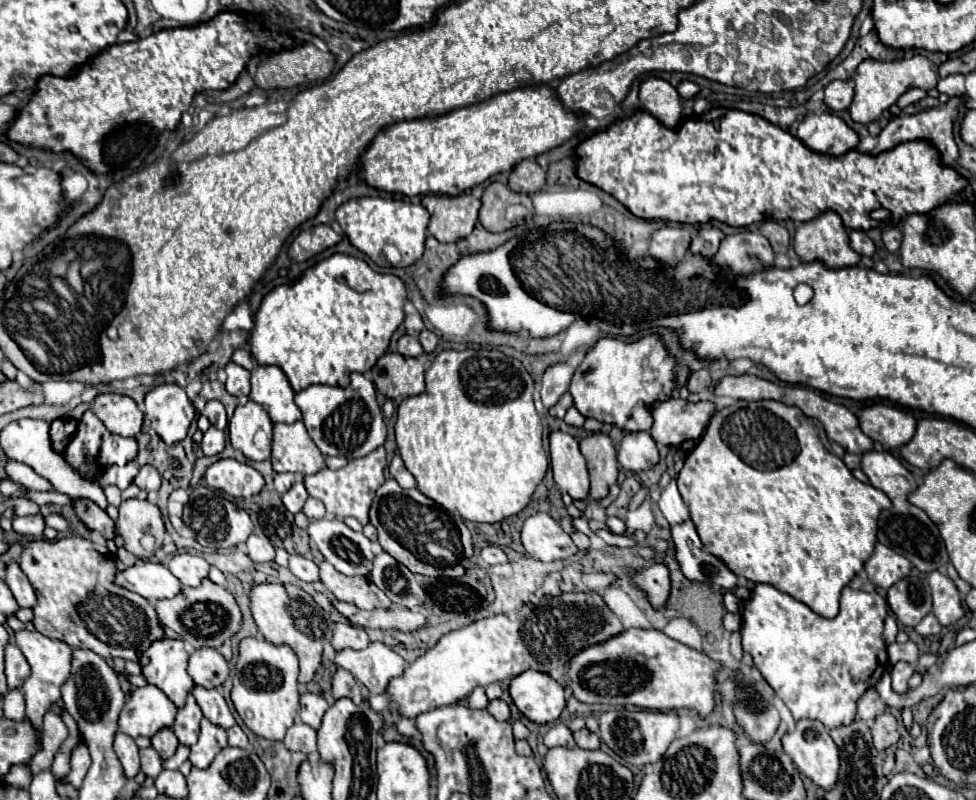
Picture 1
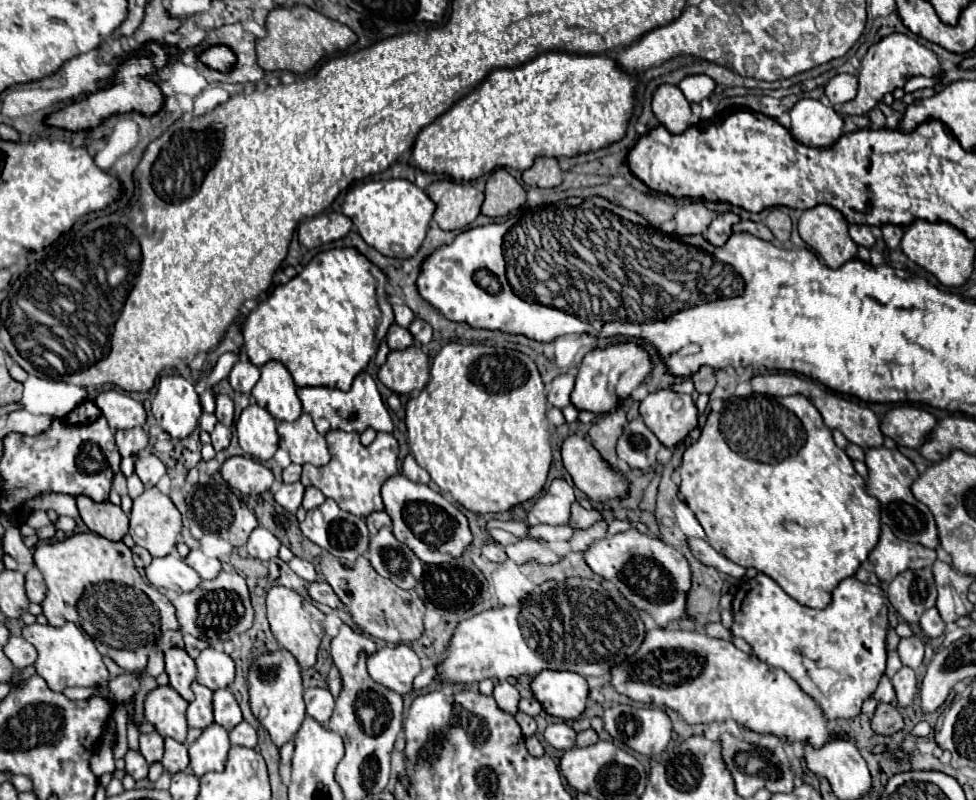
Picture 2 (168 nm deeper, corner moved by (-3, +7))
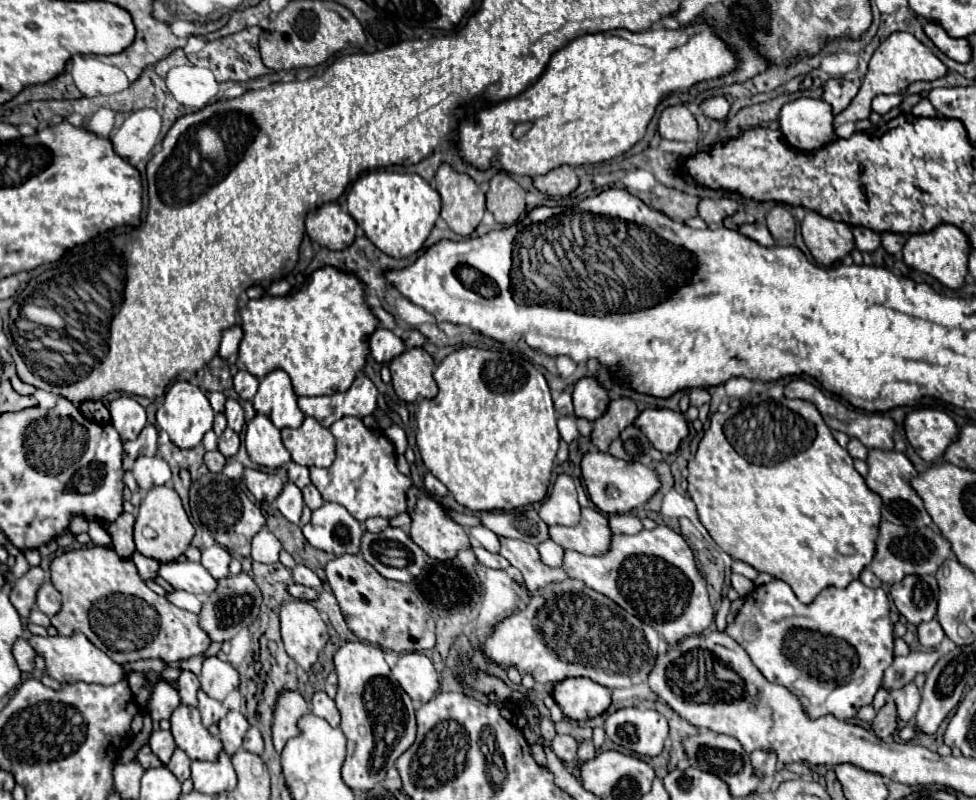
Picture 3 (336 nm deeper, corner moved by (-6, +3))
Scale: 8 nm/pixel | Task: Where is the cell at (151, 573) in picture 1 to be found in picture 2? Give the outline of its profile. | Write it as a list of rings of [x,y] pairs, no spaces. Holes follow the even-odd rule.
[[[168,555],[168,557],[158,557],[152,559],[152,563],[146,567],[146,577],[156,589],[166,589],[174,593],[184,593],[184,591],[194,591],[202,577],[184,563],[184,559]]]

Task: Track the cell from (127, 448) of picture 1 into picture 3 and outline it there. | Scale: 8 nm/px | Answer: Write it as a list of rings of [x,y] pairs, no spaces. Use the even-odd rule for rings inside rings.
[[[147,423],[137,439],[123,443],[123,449],[131,461],[135,461],[141,455],[147,455],[147,457],[155,455],[157,453],[157,431],[155,431],[155,427]]]

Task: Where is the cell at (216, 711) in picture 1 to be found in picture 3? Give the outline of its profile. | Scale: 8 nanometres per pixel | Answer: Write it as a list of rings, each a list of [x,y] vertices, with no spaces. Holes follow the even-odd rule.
[[[229,711],[219,721],[219,731],[221,731],[219,739],[223,741],[223,747],[229,755],[233,755],[241,747],[241,741],[243,741],[243,735],[247,729],[249,729],[249,723],[239,711]]]

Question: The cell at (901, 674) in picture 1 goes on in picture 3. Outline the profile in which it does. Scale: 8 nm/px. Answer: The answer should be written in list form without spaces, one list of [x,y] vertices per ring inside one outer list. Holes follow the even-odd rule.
[[[907,683],[905,687],[891,691],[891,697],[895,699],[899,719],[909,721],[917,713],[919,701],[921,701],[921,693],[919,693],[919,689],[917,689],[915,683]]]

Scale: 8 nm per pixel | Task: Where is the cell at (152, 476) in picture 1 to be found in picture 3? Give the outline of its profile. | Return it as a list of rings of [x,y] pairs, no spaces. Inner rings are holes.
[[[159,455],[139,457],[133,465],[133,475],[135,475],[137,485],[143,491],[149,491],[153,487],[165,485],[171,479],[171,469]]]

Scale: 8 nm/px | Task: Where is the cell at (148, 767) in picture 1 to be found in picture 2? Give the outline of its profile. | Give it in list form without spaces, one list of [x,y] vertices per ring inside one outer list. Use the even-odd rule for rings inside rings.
[[[158,731],[140,733],[140,753],[148,763],[160,761],[164,755],[164,737],[158,735]]]

